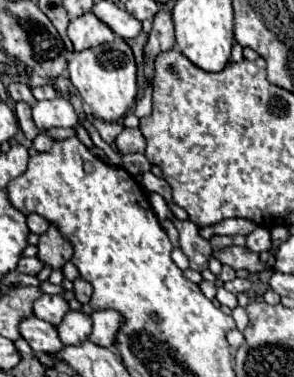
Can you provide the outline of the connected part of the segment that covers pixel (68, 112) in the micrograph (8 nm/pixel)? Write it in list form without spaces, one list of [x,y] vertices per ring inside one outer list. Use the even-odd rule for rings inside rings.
[[[64,97],[52,101],[38,101],[32,109],[32,117],[38,127],[76,127],[80,123],[76,109]]]

